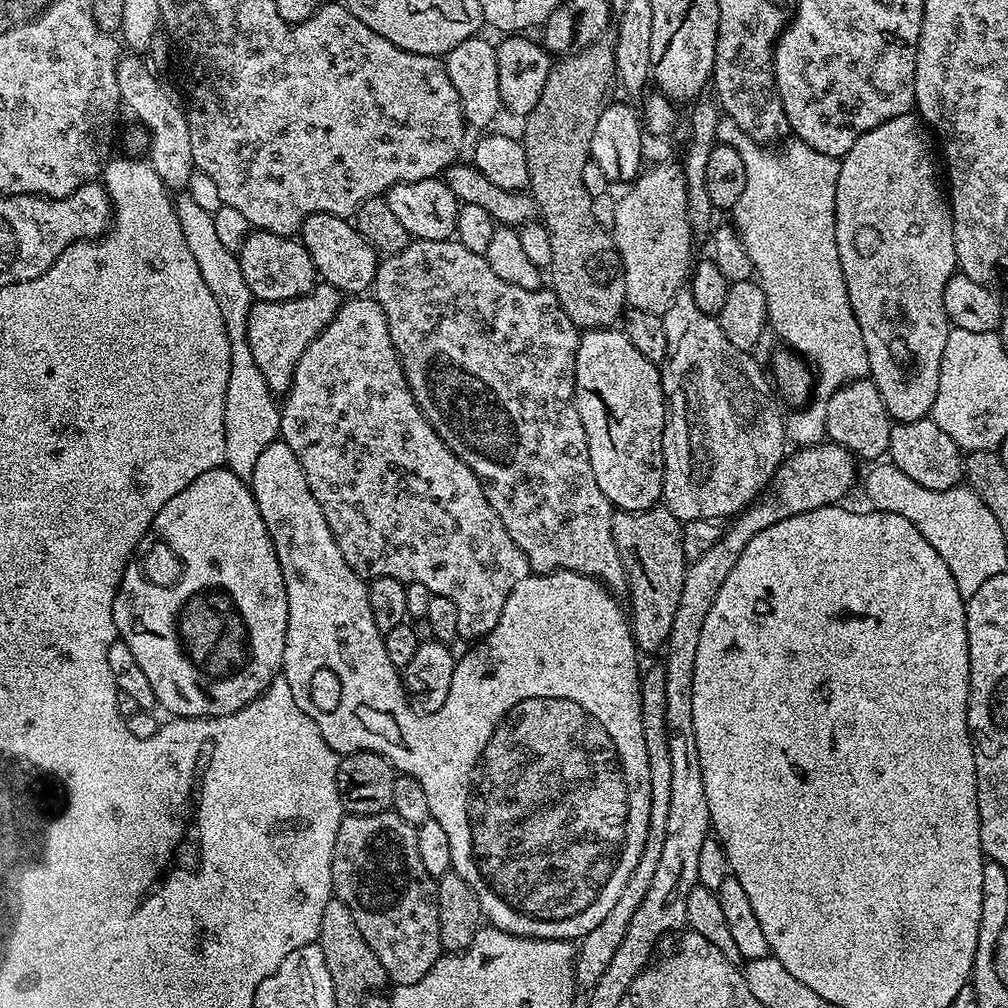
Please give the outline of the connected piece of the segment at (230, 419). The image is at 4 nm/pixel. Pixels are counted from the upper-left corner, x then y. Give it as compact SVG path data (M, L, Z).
M180 194L175 197L176 213L178 214L178 226L182 226L182 238L186 238L186 247L194 262L198 262L198 270L206 281L210 294L214 294L214 302L218 302L218 311L222 313L222 326L226 326L226 338L230 338L230 382L226 382L226 454L224 464L234 475L244 481L251 481L254 474L254 465L258 463L258 454L270 446L280 435L280 409L277 397L266 386L266 378L262 378L262 370L258 370L258 362L254 362L254 354L250 354L250 342L248 341L248 315L254 303L254 297L250 286L246 286L246 277L242 275L242 266L237 253L232 252L224 245L220 237L220 228L216 220L195 200L192 196Z

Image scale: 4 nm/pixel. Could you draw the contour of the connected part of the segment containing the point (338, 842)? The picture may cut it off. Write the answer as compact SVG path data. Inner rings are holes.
M391 810L365 816L345 815L338 826L338 834L332 838L332 891L335 899L341 900L354 914L358 922L358 930L362 930L362 938L366 938L366 946L374 950L378 962L382 962L382 970L386 970L389 981L393 985L413 984L426 978L434 962L442 955L440 927L438 926L438 894L436 893L436 880L430 874L426 874L426 866L422 866L422 858L418 855L418 834L413 825L402 822L402 818L398 818L398 814Z

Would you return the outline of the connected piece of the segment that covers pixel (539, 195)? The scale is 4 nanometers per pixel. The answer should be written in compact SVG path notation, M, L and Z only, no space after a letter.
M604 43L591 44L557 59L546 78L546 86L542 86L538 106L534 106L534 110L530 110L523 121L522 143L526 150L526 166L530 166L528 188L536 199L539 219L550 234L550 246L554 246L550 288L555 292L562 310L566 310L566 318L570 318L577 330L611 328L621 319L626 308L626 278L620 261L620 251L616 248L611 231L598 226L594 218L593 197L582 183L582 166L586 166L592 154L590 138L594 138L594 130L598 126L598 118L602 118L602 110L606 110L613 99L612 87L615 89L618 84L615 47L611 43Z

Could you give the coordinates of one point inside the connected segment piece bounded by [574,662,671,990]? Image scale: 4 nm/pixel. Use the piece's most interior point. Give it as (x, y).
(592, 955)

